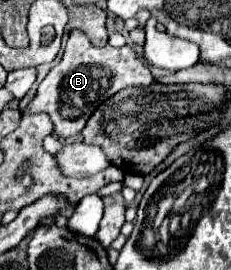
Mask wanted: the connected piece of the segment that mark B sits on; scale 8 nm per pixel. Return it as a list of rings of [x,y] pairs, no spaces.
[[[72,30],[62,60],[40,82],[36,96],[24,110],[24,116],[44,112],[52,118],[54,134],[60,138],[70,138],[70,136],[80,134],[80,130],[84,128],[90,114],[106,98],[110,98],[112,94],[122,90],[124,86],[134,86],[134,84],[148,86],[152,80],[154,78],[152,78],[148,66],[130,46],[96,48],[90,44],[90,40],[86,38],[84,32]]]

